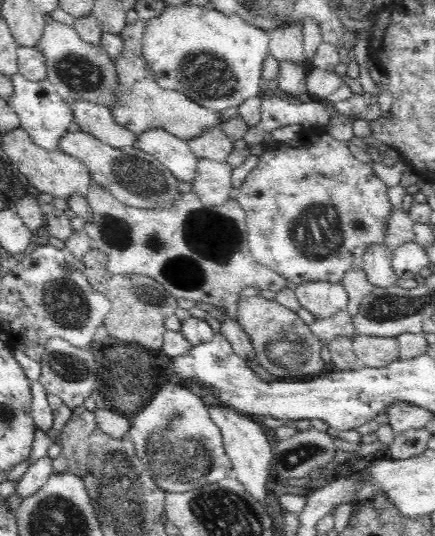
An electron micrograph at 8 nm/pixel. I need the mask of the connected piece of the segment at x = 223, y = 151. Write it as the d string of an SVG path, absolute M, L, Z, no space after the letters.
M221 125L210 128L202 136L189 140L187 145L196 158L218 163L228 163L228 156L233 151L233 142L224 134Z

